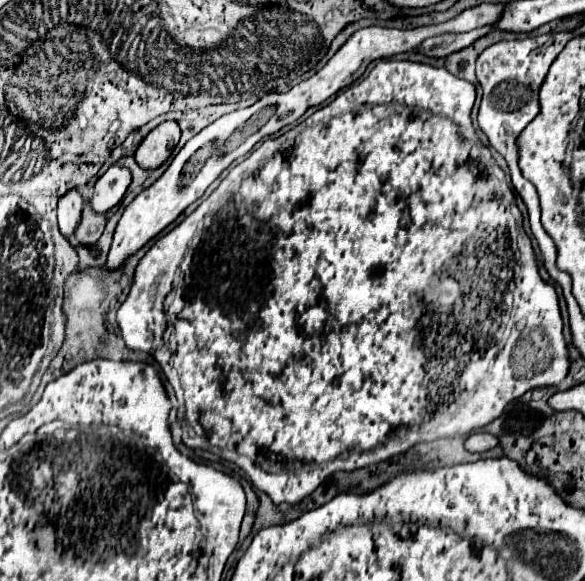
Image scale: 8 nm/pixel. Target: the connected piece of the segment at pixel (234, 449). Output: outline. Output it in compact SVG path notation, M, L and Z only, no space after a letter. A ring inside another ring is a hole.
M381 59L381 60L379 60L379 61L378 61L378 62L377 62L377 64L376 64L376 65L375 65L375 67L373 67L373 69L371 69L371 73L369 73L369 75L367 75L367 77L365 77L365 79L363 79L363 81L361 81L361 83L357 83L357 85L351 85L351 87L349 87L349 89L347 89L347 91L345 91L345 93L341 93L341 95L339 95L339 97L335 97L335 99L333 99L333 101L331 101L331 103L329 103L329 105L325 105L325 107L321 107L321 109L319 109L319 111L315 111L315 113L313 113L313 115L309 115L309 117L307 117L307 119L305 119L305 121L303 121L303 123L299 123L299 125L297 125L297 127L293 127L293 129L291 129L291 131L287 131L287 133L283 133L283 135L279 135L279 137L275 137L275 139L267 139L267 141L263 141L263 143L261 143L261 145L259 145L259 147L257 147L257 149L255 149L255 151L253 151L253 153L251 153L251 155L249 155L249 157L247 157L247 159L245 159L245 161L241 161L241 163L239 163L239 165L235 165L235 167L233 167L233 169L231 169L231 171L229 171L229 175L227 175L227 177L225 177L225 179L223 179L223 181L221 181L221 185L219 185L219 186L218 186L218 187L217 187L217 189L215 189L215 191L213 191L213 193L211 193L211 195L210 195L210 196L209 196L209 197L208 197L208 198L207 198L207 199L206 199L206 200L205 200L205 201L203 201L203 203L201 203L201 205L199 205L199 207L197 207L197 209L195 209L195 211L193 211L193 213L191 213L191 215L189 215L189 217L185 217L185 219L183 219L183 221L181 221L181 223L179 223L179 225L177 225L177 227L173 227L173 229L171 229L171 231L169 231L169 233L167 233L167 235L165 235L165 237L161 237L161 239L157 239L157 241L155 241L155 243L153 243L153 247L151 247L151 249L149 249L149 251L147 251L147 253L145 253L145 257L143 257L143 259L141 259L141 261L139 261L139 263L137 263L137 267L135 267L135 277L133 277L133 285L131 285L131 291L129 291L129 295L127 295L127 299L125 299L125 301L123 301L123 303L121 303L121 307L119 307L119 311L117 311L117 323L119 323L119 329L121 329L121 335L123 335L123 339L125 339L125 343L127 343L127 347L129 347L129 349L139 349L139 351L145 351L145 353L151 353L151 355L153 355L153 357L155 357L155 359L157 359L157 363L159 363L159 365L161 365L161 367L163 367L163 371L165 371L165 377L167 377L167 379L169 379L169 381L175 381L175 369L177 369L177 373L179 373L179 379L181 379L181 387L183 387L183 399L185 399L185 421L187 421L187 425L191 425L191 429L193 429L193 431L195 431L195 433L185 433L185 431L187 431L187 427L185 427L185 421L181 421L181 427L183 427L183 437L185 437L185 441L183 441L183 442L184 442L184 444L185 444L185 443L187 443L187 445L189 445L189 447L193 447L193 449L195 449L195 447L201 447L201 449L207 449L207 451L213 451L213 453L217 453L217 455L219 455L219 457L223 457L223 459L227 459L227 461L233 461L233 463L235 463L235 465L239 465L239 467L241 467L241 469L243 469L243 471L245 471L245 473L247 473L247 475L249 475L249 479L251 479L251 483L253 483L253 485L255 485L255 487L257 487L257 489L261 489L261 491L265 491L265 493L267 493L267 495L269 495L269 497L271 497L271 499L273 499L273 503L275 503L275 505L279 505L279 503L289 503L289 505L297 505L297 503L299 503L299 501L301 501L301 499L303 499L303 497L307 497L307 495L309 495L309 493L313 493L313 491L315 491L315 489L317 489L317 487L319 487L319 485L321 485L321 483L323 483L323 481L325 481L325 479L327 479L327 477L329 477L329 475L331 475L331 473L337 473L337 471L355 471L355 469L361 469L361 467L369 467L369 465L377 465L377 463L383 463L383 461L389 461L389 459L391 459L391 457L395 457L395 455L403 455L403 453L407 453L407 451L409 451L409 449L411 449L411 447L413 447L413 445L417 445L417 443L423 443L423 441L435 441L435 439L439 439L439 437L465 437L465 435L467 435L467 433L469 433L469 431L473 431L473 429L481 429L481 427L485 427L485 425L489 425L489 423L491 423L491 421L493 421L493 419L497 419L497 417L499 417L499 415L501 415L501 413L503 413L503 409L505 409L505 407L507 407L507 405L509 405L509 403L511 403L511 401L515 401L515 399L519 399L519 397L521 397L521 395L523 395L523 393L527 393L527 391L531 391L531 389L535 389L535 387L549 387L549 385L559 385L559 383L561 383L561 381L563 381L563 379L565 379L565 375L567 375L567 369L569 369L569 359L567 359L567 351L565 351L565 339L563 339L563 333L561 333L561 331L563 331L563 321L561 321L561 311L559 311L559 303L557 303L557 293L555 293L555 289L553 289L553 285L547 285L547 283L545 283L545 281L543 281L543 279L541 279L541 277L539 277L539 271L537 271L537 261L535 261L535 255L533 255L533 249L531 249L531 241L529 241L529 237L527 237L527 233L525 233L525 231L523 231L523 227L521 227L521 211L519 211L519 209L517 209L517 205L515 205L515 201L513 201L513 197L515 197L515 195L513 195L513 189L511 189L511 187L509 187L509 185L507 185L507 181L505 181L505 173L503 173L503 171L501 171L501 167L499 167L499 165L497 165L497 161L495 161L495 159L493 159L493 157L491 157L491 153L489 153L489 149L487 149L487 147L485 147L485 145L483 145L483 143L481 143L481 141L479 141L479 137L477 137L477 133L475 133L475 129L473 129L473 123L471 123L471 109L473 109L473 103L475 103L475 87L473 87L473 85L471 85L471 83L469 83L469 81L465 81L465 79L459 79L459 77L455 77L455 75L451 75L451 73L449 73L449 71L447 71L447 69L445 69L445 67L433 67L433 65L427 65L427 63L413 63L413 61L401 61L401 60L394 60L394 59L392 59L392 60L382 60L382 59ZM295 133L297 133L297 135L299 135L299 133L307 133L307 135L309 135L309 139L307 139L307 137L305 137L305 139L303 139L303 137L295 137ZM227 253L231 253L231 259L229 259L229 261L227 261L227 259L225 259L225 255L227 255ZM217 261L225 261L225 263L227 263L227 267L225 267L225 275L223 275L223 291L219 291L219 289L217 289L217 287L219 287L219 283L217 283ZM177 267L179 267L179 283L177 283L177 289L175 289L175 301L173 301L173 303L171 303L171 305L169 305L169 309L167 309L167 313L165 313L165 307L163 307L163 301L165 301L165 297L167 297L167 295L169 295L169 291L171 291L171 283L173 283L173 275L175 275L175 271L177 271ZM167 321L169 321L169 323L171 323L171 327L173 327L173 329L175 329L175 341L177 341L177 349L175 349L175 357L173 357L173 361L171 361L171 351L169 351L169 347L167 347L167 345L165 345L165 343L163 343L163 333L165 333L165 327L167 327Z

